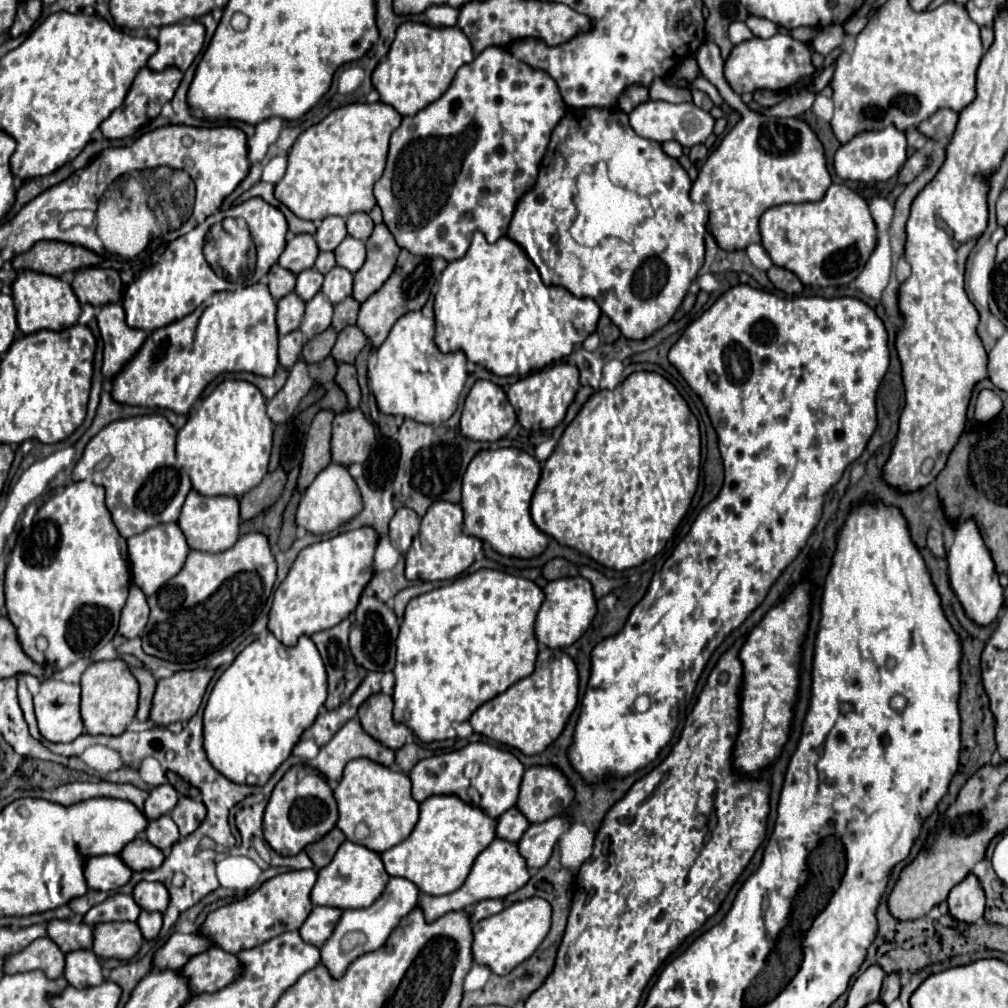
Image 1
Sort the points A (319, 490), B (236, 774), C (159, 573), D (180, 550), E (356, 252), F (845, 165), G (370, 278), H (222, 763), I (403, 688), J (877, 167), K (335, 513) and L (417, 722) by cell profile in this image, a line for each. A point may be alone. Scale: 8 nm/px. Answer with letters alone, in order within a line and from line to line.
A K
B H
C D
E
F J
G
I L

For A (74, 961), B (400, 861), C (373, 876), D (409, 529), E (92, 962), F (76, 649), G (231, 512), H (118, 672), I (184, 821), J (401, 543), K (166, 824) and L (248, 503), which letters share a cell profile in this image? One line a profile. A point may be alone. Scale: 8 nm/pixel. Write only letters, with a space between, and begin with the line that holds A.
A E
B
C
D J
F
G
H
I
K
L

